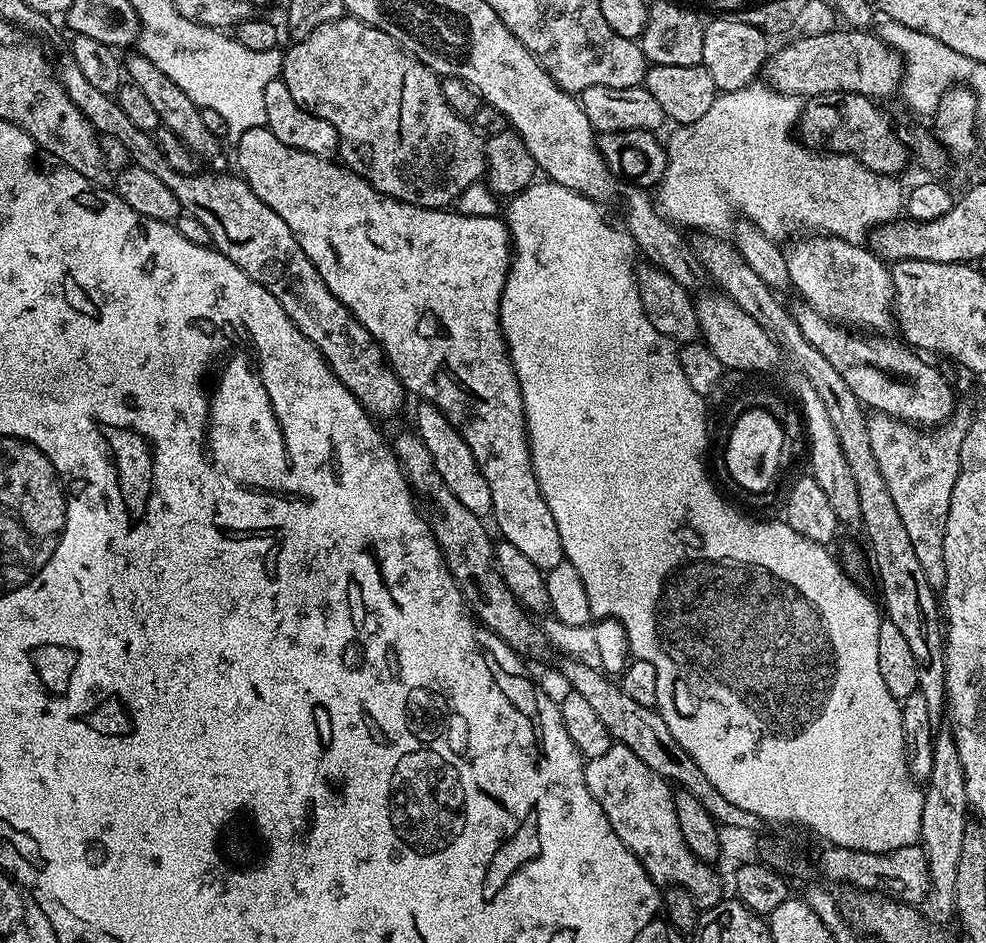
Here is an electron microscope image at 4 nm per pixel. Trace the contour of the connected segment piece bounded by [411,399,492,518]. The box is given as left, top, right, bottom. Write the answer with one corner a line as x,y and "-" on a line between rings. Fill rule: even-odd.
417,399
415,403
411,427
422,438
426,450
430,450
430,458
434,458
434,470
438,470
442,482
446,482
446,490
450,490
450,494
454,494
454,498
458,498
458,502
462,502
462,506
470,510
470,514
481,518
491,517
492,487
490,482
486,482
470,446
466,446
459,427
451,424
431,400

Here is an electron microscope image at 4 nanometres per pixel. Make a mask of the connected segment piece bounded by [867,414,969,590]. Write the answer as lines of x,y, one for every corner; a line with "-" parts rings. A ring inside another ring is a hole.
872,414
867,419
870,447
874,450
878,470
882,470
882,478
886,478
890,498
894,498
898,514
902,514
910,542
914,542
914,554
918,554
918,562
922,562
932,589
943,589
946,578
944,527
954,482
960,473
962,438
966,438
969,421
949,418
939,426
917,426
885,414

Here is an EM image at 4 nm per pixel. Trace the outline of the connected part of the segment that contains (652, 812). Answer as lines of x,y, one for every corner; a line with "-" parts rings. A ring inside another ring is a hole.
612,743
606,754
585,763
584,777
590,794
602,806
610,826
614,826
614,834
622,838
656,885
684,887
701,909
712,908
725,899
720,876
712,869
715,867
707,860
699,860
680,833
669,781
650,770
634,750
625,744

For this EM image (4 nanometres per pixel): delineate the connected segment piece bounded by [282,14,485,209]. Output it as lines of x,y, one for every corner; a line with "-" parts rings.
345,14
334,22
326,22
322,26
318,26
308,36
297,39
295,43
296,45
289,52
285,51
282,56
282,79
286,90
290,90
294,102
298,102
298,106
302,106
306,111
314,113
318,118
330,122
330,126
334,126
340,139
338,156
344,167
351,172
357,172
363,180
373,184
379,192
414,206
447,209
459,201
462,190
466,190
466,186
477,183
485,175
485,141
480,133
465,117
450,110
446,98
442,98
441,77
431,72
421,60
408,53
394,38
390,38
390,34
357,20
354,16

